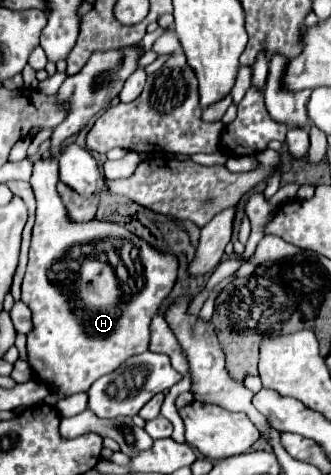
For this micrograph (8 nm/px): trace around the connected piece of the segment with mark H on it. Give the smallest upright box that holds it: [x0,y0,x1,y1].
[21,159,177,395]

